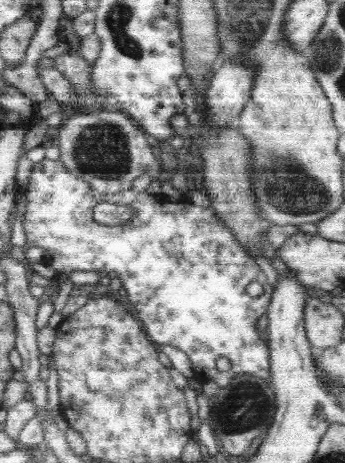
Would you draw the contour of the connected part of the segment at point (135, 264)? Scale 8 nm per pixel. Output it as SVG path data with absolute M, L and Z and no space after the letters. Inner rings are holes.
M46 158L39 163L34 163L29 177L28 188L24 194L27 201L25 215L23 216L23 228L27 238L26 242L31 247L38 246L45 251L41 261L47 264L47 266L51 266L57 274L62 274L67 278L71 276L71 272L74 270L105 270L105 272L120 278L123 282L123 288L127 292L128 303L137 313L140 321L143 322L143 326L146 326L146 333L150 336L151 341L155 342L156 345L171 345L185 352L191 361L194 372L193 377L196 381L203 384L213 380L220 388L223 388L229 384L232 378L241 374L250 373L270 382L269 343L261 338L261 334L257 332L255 324L257 324L257 320L268 311L270 306L269 298L271 298L271 294L274 294L273 288L267 284L265 274L261 271L259 265L255 263L253 257L247 256L248 252L242 247L241 243L238 242L238 239L234 237L233 231L227 228L226 224L215 214L215 211L211 209L211 207L203 208L203 206L195 206L195 204L192 204L186 197L180 201L168 200L167 202L167 200L157 198L155 195L149 195L145 191L139 193L131 189L116 194L98 193L90 188L87 181L81 180L81 177L75 176L68 171L66 165L60 160L50 160ZM102 202L129 206L137 211L137 214L126 223L121 223L121 225L110 226L97 223L93 219L93 209ZM251 282L259 282L259 284L263 286L264 291L260 296L251 297L247 291L245 291ZM219 357L229 361L230 368L227 371L219 371L217 369L217 360Z

